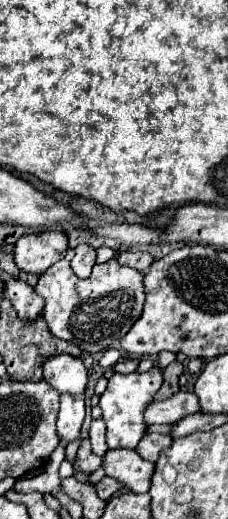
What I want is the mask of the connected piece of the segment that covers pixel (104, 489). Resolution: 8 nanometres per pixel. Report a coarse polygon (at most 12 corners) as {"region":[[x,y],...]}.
{"region":[[109,476],[95,484],[97,496],[109,500],[121,484]]}

